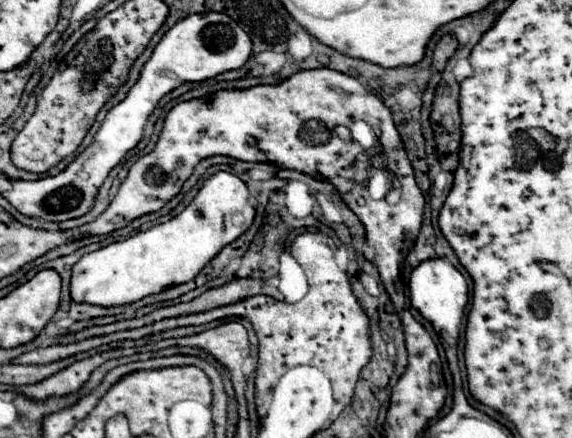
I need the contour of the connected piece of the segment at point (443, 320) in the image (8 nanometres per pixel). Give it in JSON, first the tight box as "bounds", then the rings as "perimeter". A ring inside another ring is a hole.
{"bounds":[409,259,469,346],"perimeter":[[[427,259],[413,269],[409,277],[409,299],[411,305],[431,321],[433,329],[448,346],[455,346],[460,335],[461,321],[465,305],[469,301],[469,287],[465,277],[447,261],[447,259]]]}

